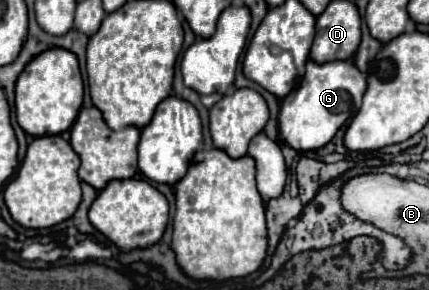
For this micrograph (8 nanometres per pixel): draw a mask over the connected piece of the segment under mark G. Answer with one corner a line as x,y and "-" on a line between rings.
310,59
306,63
306,75
302,77
300,87
282,99
278,117
280,137
296,151
324,147
336,135
336,131
358,113
366,85
366,77
352,61
316,63

